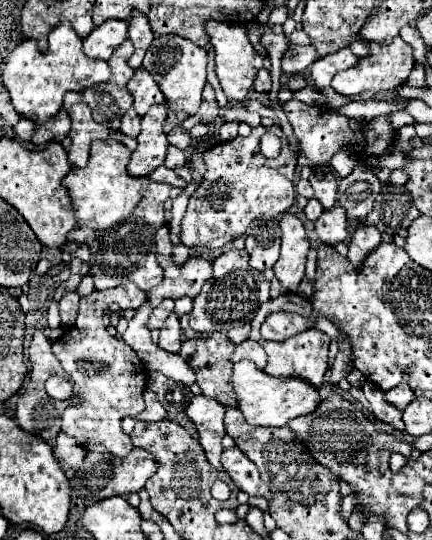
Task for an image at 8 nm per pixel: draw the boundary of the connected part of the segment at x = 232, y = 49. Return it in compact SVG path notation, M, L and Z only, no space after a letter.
M209 20L205 28L207 28L207 34L209 34L211 44L215 48L215 72L217 72L217 78L221 82L221 88L223 88L225 96L233 102L247 100L249 92L253 88L255 76L263 68L263 56L253 48L253 44L249 42L245 30L237 24Z

